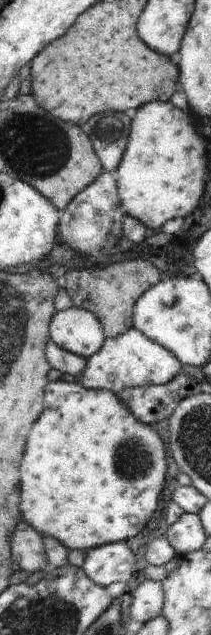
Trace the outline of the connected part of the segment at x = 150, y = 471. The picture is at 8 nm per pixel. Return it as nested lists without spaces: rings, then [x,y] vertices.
[[[68,378],[49,382],[47,389],[45,389],[45,411],[41,413],[41,417],[37,419],[37,423],[31,427],[31,431],[27,435],[27,445],[25,445],[25,453],[23,453],[23,461],[21,461],[21,473],[23,473],[21,517],[41,535],[58,539],[69,550],[89,551],[94,547],[111,542],[126,542],[150,522],[151,517],[155,515],[155,510],[159,507],[159,503],[164,500],[162,491],[169,467],[166,462],[167,458],[169,458],[169,452],[157,434],[157,428],[153,425],[149,427],[146,423],[138,420],[115,392],[90,390]]]

